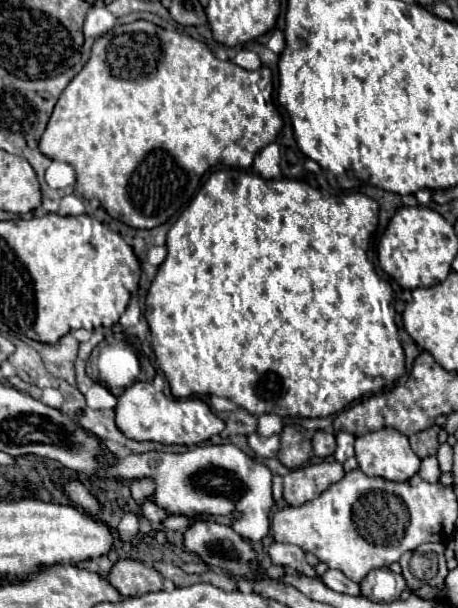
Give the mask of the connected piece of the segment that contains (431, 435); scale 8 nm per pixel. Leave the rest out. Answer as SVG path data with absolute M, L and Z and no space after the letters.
M433 425L433 427L429 427L429 429L421 431L421 433L411 435L411 437L409 437L411 449L413 449L421 459L425 459L425 457L429 457L429 455L435 455L437 449L439 449L439 441L437 441L439 431L441 431L441 427L439 427L439 425Z

